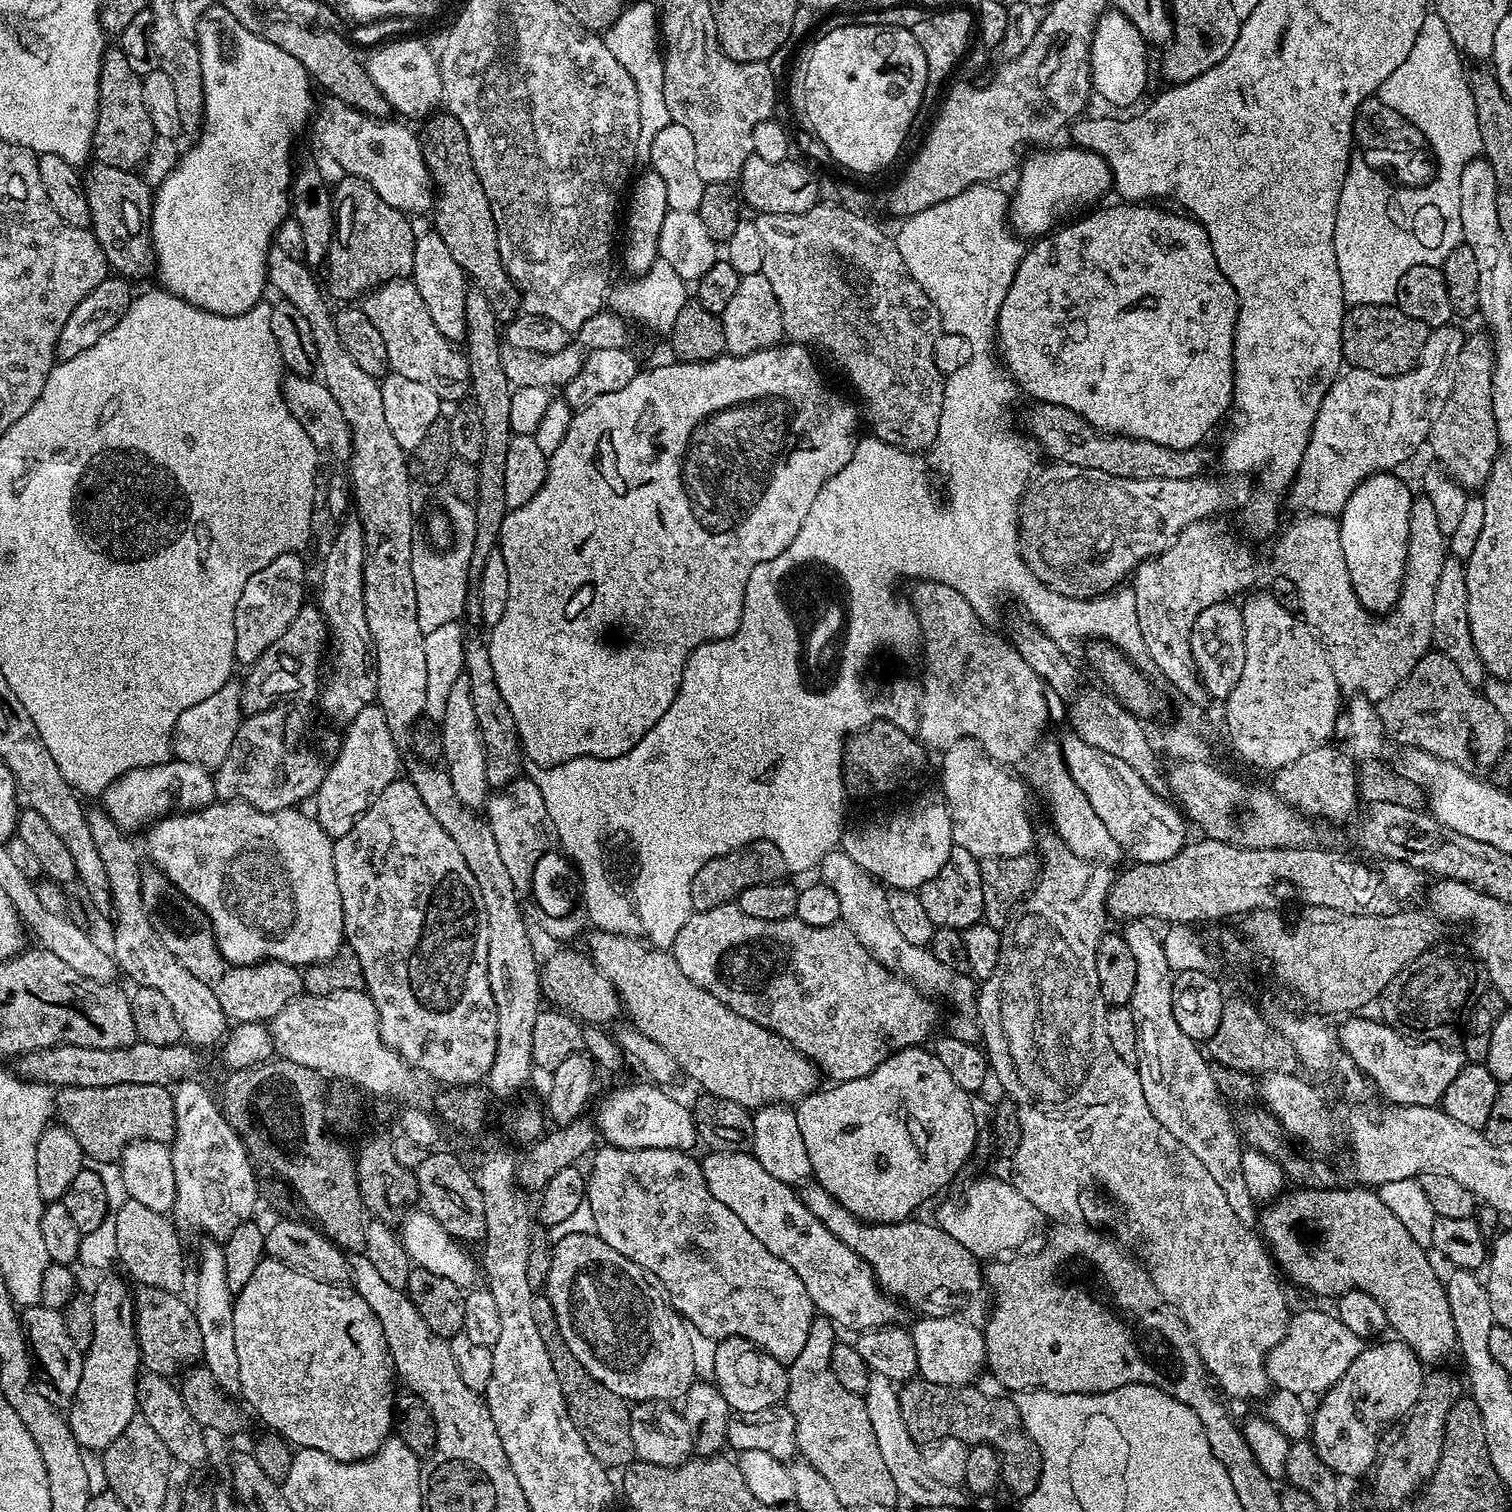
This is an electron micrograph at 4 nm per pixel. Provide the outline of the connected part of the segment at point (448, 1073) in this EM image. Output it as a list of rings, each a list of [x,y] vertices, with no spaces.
[[[398,778],[394,782],[390,782],[390,786],[386,786],[386,790],[382,790],[375,796],[372,805],[358,817],[354,822],[354,826],[350,826],[350,830],[346,834],[335,837],[332,845],[332,858],[334,860],[334,874],[336,875],[336,881],[338,882],[338,894],[342,896],[344,938],[347,947],[352,948],[356,957],[360,960],[362,974],[364,975],[364,988],[370,999],[374,1002],[374,1006],[379,1013],[380,1036],[386,1042],[386,1046],[394,1049],[394,1051],[403,1058],[404,1063],[408,1065],[409,1069],[415,1070],[417,1073],[419,1073],[418,1071],[425,1072],[426,1075],[433,1076],[436,1080],[441,1080],[441,1085],[479,1085],[481,1081],[487,1077],[490,1066],[494,1062],[496,1043],[498,1042],[498,1014],[496,1013],[496,1007],[494,1006],[494,994],[490,994],[490,978],[488,977],[488,931],[486,930],[486,910],[482,906],[482,894],[478,894],[478,882],[474,882],[474,874],[470,874],[470,866],[466,866],[466,858],[462,858],[462,853],[458,851],[458,846],[454,846],[454,838],[450,838],[450,834],[446,834],[446,830],[442,830],[442,826],[438,826],[438,818],[434,818],[434,814],[430,814],[430,810],[426,810],[426,802],[422,802],[422,798],[418,795],[418,790],[414,790],[411,780],[407,778]]]

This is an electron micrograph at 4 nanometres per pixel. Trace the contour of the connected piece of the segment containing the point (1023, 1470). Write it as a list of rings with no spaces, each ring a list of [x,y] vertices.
[[[923,1378],[909,1380],[899,1389],[899,1393],[902,1420],[906,1422],[906,1428],[910,1430],[910,1434],[915,1438],[917,1444],[931,1446],[934,1441],[945,1440],[946,1438],[961,1440],[969,1446],[973,1444],[990,1444],[1000,1453],[1003,1467],[1007,1469],[1002,1476],[1003,1487],[1008,1487],[1012,1492],[1020,1492],[1019,1494],[1034,1491],[1036,1483],[1040,1481],[1044,1462],[1040,1458],[1038,1446],[1032,1442],[1027,1432],[1024,1431],[1023,1420],[1019,1416],[1015,1399],[995,1400],[994,1397],[979,1392],[976,1386],[939,1384]]]

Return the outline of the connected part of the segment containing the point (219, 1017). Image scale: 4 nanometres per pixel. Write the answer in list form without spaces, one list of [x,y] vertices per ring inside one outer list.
[[[103,810],[88,812],[90,834],[94,834],[94,846],[102,854],[106,865],[106,878],[110,878],[112,912],[116,916],[116,925],[112,928],[110,951],[116,961],[117,969],[124,972],[133,981],[133,985],[158,990],[166,997],[166,1002],[174,1006],[174,1018],[178,1018],[180,1035],[189,1045],[197,1049],[212,1048],[221,1043],[230,1031],[228,1015],[218,1006],[218,998],[210,991],[206,982],[194,978],[190,970],[169,950],[152,919],[144,907],[140,893],[140,873],[142,865],[136,857],[136,848],[132,845],[133,837],[120,829]]]

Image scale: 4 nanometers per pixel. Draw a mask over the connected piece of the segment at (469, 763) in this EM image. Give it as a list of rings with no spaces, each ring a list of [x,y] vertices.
[[[457,682],[446,699],[442,717],[442,746],[444,747],[442,764],[458,794],[458,802],[473,810],[487,805],[490,785],[486,778],[486,754],[484,743],[478,730],[478,718],[474,718],[474,702],[470,702],[470,686],[467,682]]]

